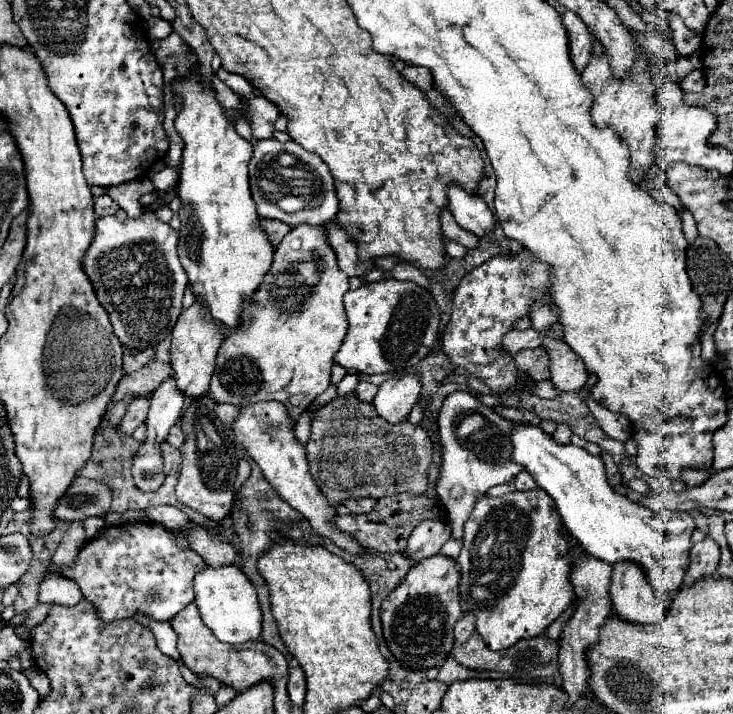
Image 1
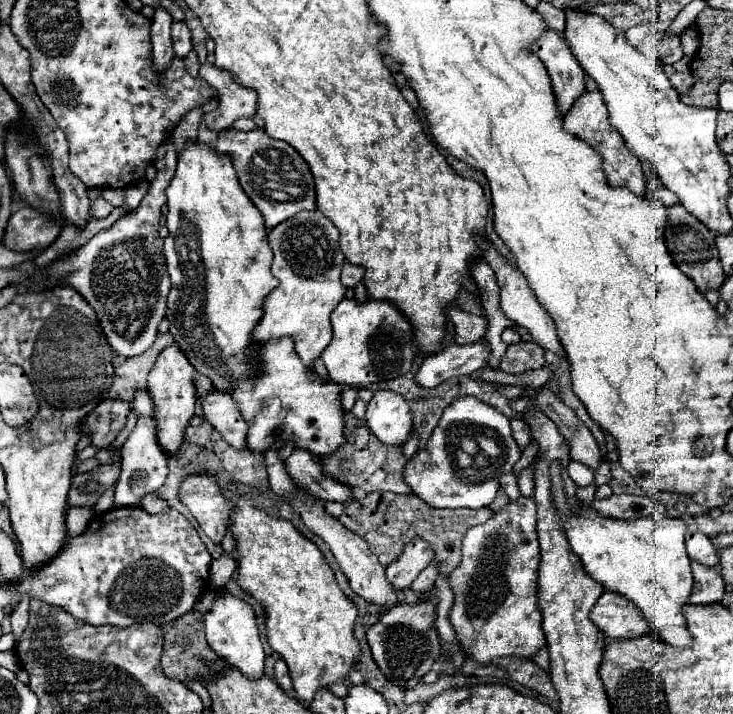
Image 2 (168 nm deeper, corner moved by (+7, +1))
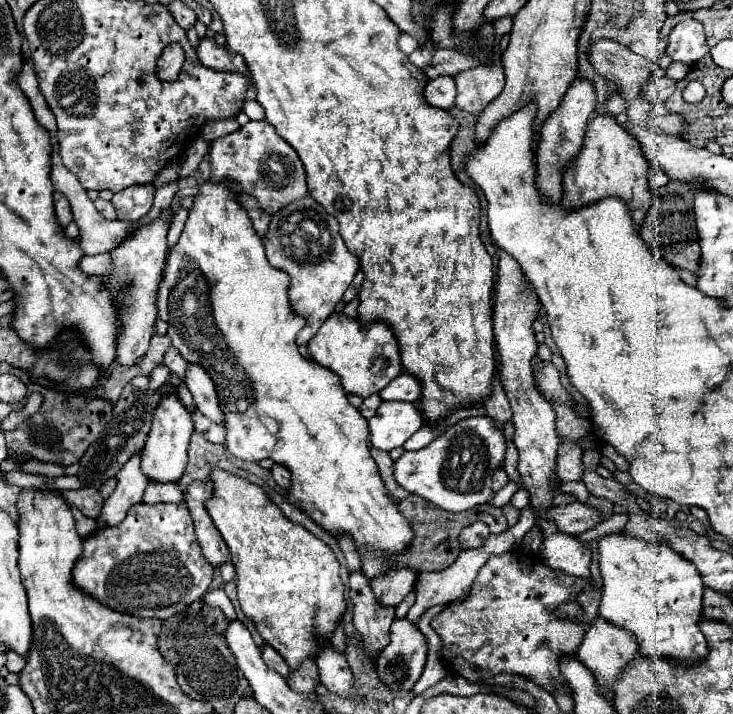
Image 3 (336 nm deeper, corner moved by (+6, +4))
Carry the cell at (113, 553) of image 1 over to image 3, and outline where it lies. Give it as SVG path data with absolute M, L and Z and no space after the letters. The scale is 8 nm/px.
M139 502L131 506L125 520L115 528L105 528L91 534L83 542L83 554L73 568L73 582L89 596L101 604L127 612L139 618L161 618L183 612L191 602L201 600L209 590L213 580L213 568L199 554L199 544L195 540L193 520L185 502L179 504L145 504Z

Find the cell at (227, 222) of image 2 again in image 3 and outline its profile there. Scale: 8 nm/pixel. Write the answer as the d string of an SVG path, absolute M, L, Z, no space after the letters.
M201 184L199 186L201 194L195 200L193 208L189 210L189 218L185 224L185 230L177 242L177 246L167 254L167 264L165 264L165 272L163 272L163 280L159 284L159 292L157 292L157 314L161 320L165 320L169 324L169 336L173 340L173 346L179 350L179 354L193 364L199 364L201 368L205 368L205 372L211 376L211 380L215 382L217 388L217 396L219 396L219 406L223 410L225 416L225 446L227 450L239 458L239 460L247 460L247 462L259 462L263 458L271 458L273 462L285 466L291 472L291 488L287 494L289 504L293 504L295 508L299 508L301 512L305 512L317 526L321 526L325 532L329 532L331 536L351 536L355 542L355 548L361 554L361 566L363 566L363 574L367 578L381 578L385 576L389 570L399 568L399 564L395 564L393 556L403 554L413 540L413 528L409 524L409 520L399 512L397 508L397 500L391 498L385 490L385 484L379 476L377 464L371 458L369 452L369 424L367 420L359 414L357 408L353 408L343 392L343 386L339 384L339 376L335 376L335 372L315 364L313 360L307 360L299 354L295 338L299 334L299 330L305 326L305 318L299 316L297 312L293 312L291 308L291 300L287 296L287 288L289 288L289 276L283 270L277 270L269 264L269 260L265 258L265 246L263 240L259 236L255 236L255 230L251 228L251 220L247 220L247 212L243 212L243 208L239 208L239 204L235 204L235 190L231 188L223 188L223 184Z

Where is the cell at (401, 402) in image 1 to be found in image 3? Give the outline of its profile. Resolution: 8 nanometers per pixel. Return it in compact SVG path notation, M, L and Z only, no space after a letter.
M383 402L369 420L371 446L383 452L399 448L423 426L421 412L411 402Z

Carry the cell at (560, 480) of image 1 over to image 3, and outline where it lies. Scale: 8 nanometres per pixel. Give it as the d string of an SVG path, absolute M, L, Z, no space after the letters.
M611 534L599 540L599 568L603 576L603 598L599 616L609 624L631 632L637 638L639 654L655 660L673 660L675 664L699 664L707 656L707 642L697 628L703 616L703 584L693 564L675 556L669 546L651 544L629 534Z

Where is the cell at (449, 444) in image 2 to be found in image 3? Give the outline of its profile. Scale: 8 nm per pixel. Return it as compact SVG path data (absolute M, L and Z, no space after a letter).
M489 416L463 418L447 428L429 446L405 452L395 462L395 480L411 494L447 508L447 512L465 512L477 504L485 504L493 498L491 476L495 468L501 468L505 458L505 436L493 428Z

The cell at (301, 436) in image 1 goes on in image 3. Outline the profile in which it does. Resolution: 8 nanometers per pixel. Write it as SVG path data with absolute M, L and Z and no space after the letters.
M275 464L275 466L271 468L271 474L273 474L273 480L275 480L281 488L289 490L289 486L291 486L291 472L289 472L285 466Z

